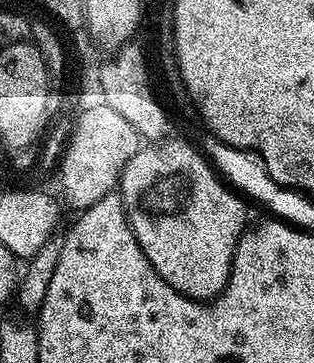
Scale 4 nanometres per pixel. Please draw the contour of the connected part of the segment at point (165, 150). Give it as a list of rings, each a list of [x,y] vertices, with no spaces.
[[[176,138],[141,145],[134,156],[126,160],[126,168],[122,168],[118,193],[130,228],[142,252],[146,252],[146,260],[150,260],[166,284],[197,300],[211,300],[224,291],[232,271],[236,241],[244,233],[249,219],[244,211],[245,199],[226,185],[203,153],[193,153],[187,146],[180,145]]]

